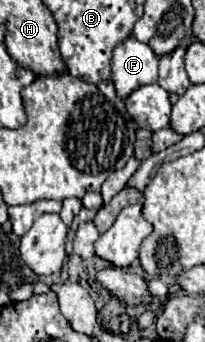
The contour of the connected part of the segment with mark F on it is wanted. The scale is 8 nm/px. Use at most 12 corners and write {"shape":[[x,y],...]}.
{"shape":[[129,36],[115,46],[119,98],[157,82],[155,52]]}

